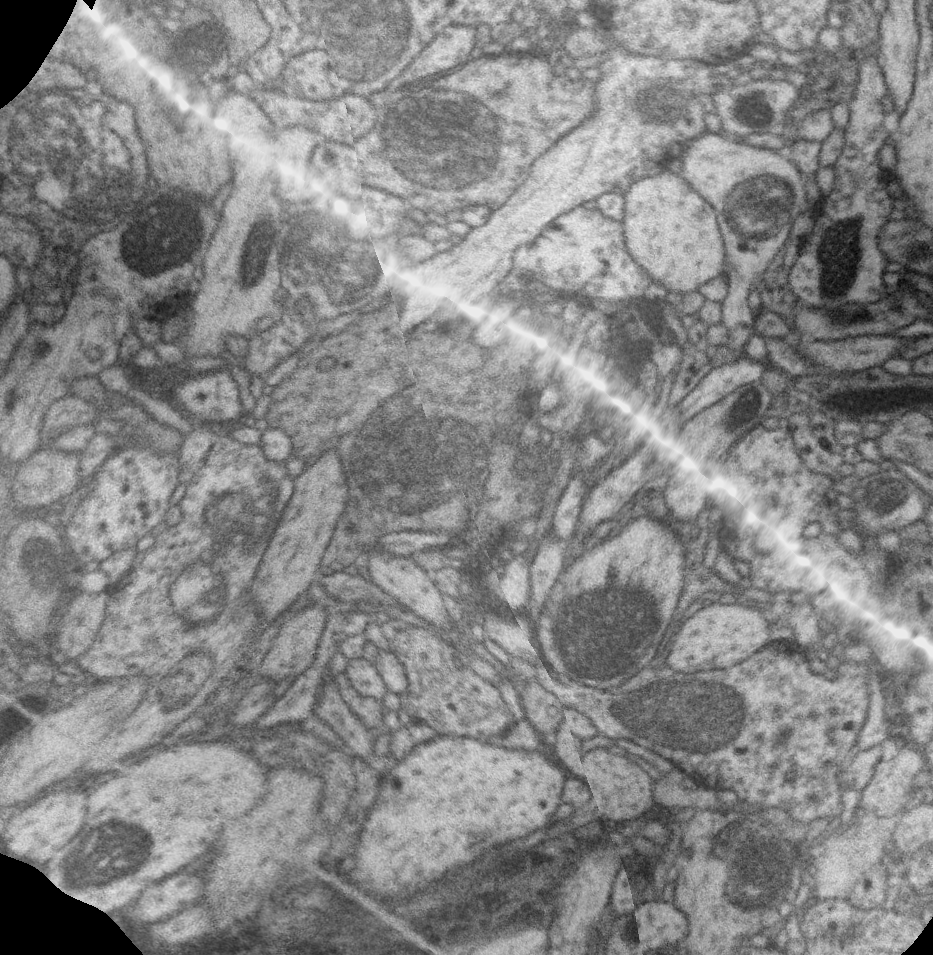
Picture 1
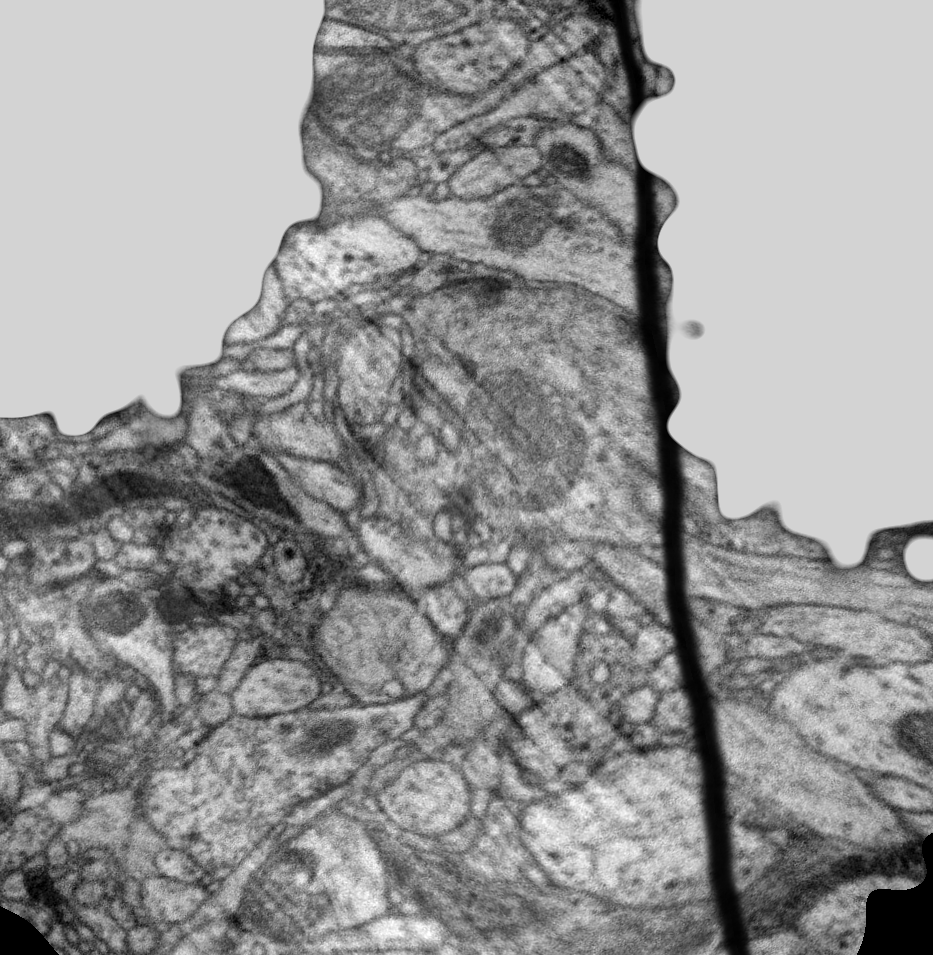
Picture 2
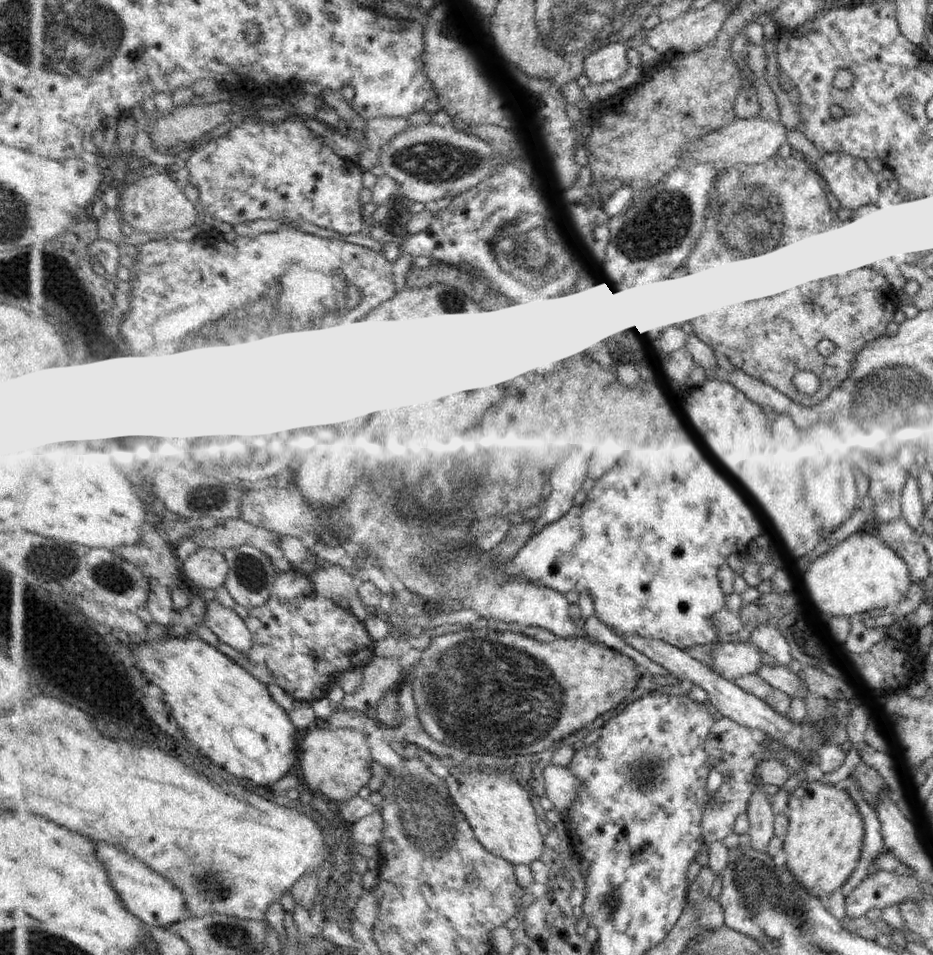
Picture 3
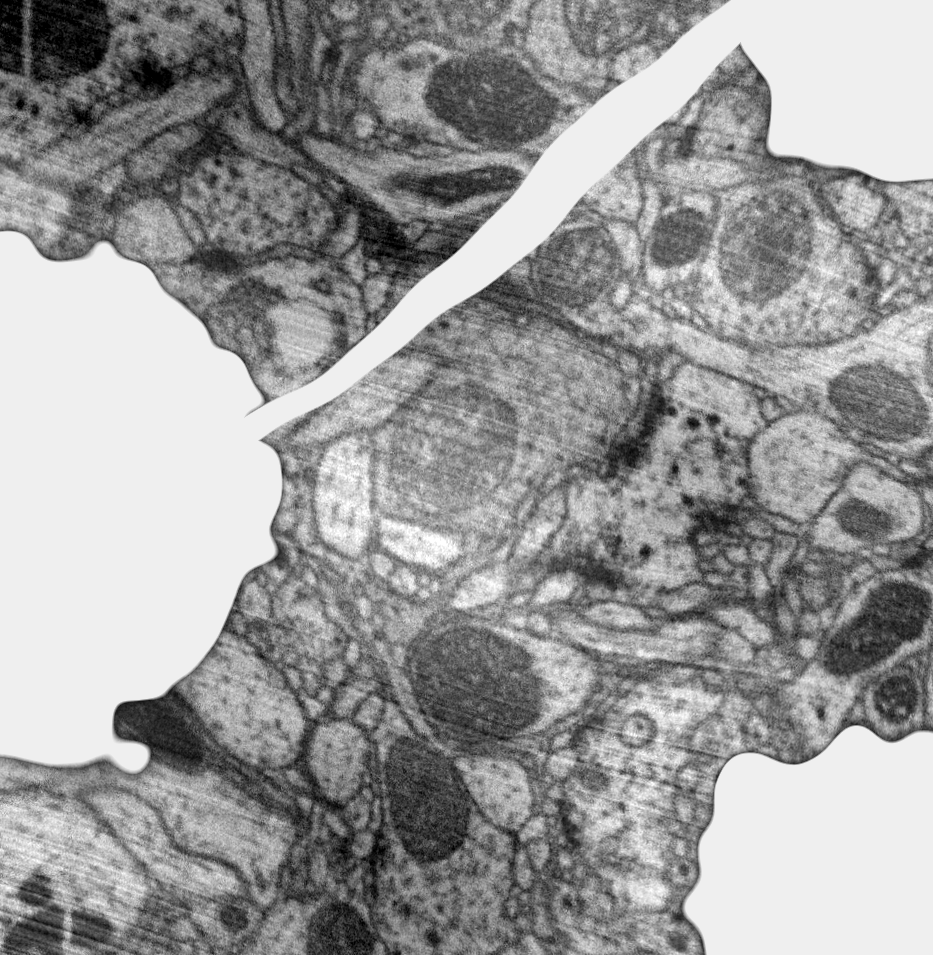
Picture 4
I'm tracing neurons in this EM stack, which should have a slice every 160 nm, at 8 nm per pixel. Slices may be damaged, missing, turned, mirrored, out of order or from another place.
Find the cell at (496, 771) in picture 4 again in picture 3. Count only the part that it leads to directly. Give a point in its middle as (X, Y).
(497, 807)

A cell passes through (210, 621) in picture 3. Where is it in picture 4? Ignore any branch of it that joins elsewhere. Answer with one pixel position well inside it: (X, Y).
(254, 605)

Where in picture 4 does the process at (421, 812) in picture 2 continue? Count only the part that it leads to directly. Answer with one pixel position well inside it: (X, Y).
(336, 757)

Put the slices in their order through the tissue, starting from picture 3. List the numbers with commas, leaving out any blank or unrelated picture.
3, 4, 1, 2

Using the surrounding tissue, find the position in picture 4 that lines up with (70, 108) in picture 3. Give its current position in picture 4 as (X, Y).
(61, 113)

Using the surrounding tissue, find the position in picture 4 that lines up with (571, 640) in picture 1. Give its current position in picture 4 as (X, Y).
(438, 665)

